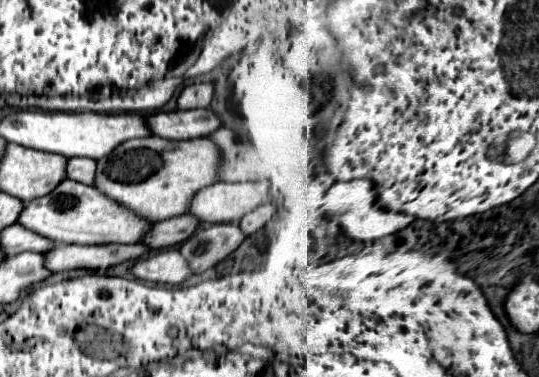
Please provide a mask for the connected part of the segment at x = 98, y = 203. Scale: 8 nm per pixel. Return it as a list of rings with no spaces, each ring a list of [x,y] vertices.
[[[63,180],[51,194],[27,202],[17,224],[53,240],[55,244],[135,244],[151,226],[151,222],[137,220],[133,212],[125,212],[125,208],[113,204],[113,200],[105,200],[105,196],[101,196],[93,186],[73,180]]]

